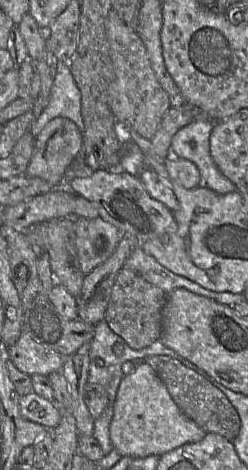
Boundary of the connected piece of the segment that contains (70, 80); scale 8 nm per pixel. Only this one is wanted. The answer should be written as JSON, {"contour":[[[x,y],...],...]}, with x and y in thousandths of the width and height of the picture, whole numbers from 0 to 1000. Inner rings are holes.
{"contour":[[[234,132],[198,219],[129,260],[117,279],[133,289],[149,289],[226,249],[282,253],[335,283],[327,196],[286,155],[282,132]]]}

